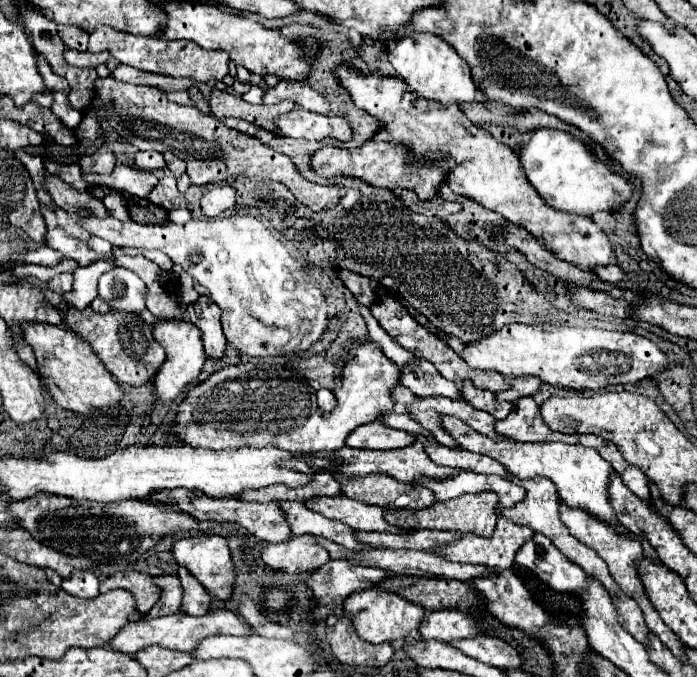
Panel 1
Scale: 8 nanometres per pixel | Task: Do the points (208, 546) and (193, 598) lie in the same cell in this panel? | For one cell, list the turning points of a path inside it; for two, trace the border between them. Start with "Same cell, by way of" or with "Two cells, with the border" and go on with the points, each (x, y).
Two cells, with the border (179, 566), (188, 569), (188, 573), (190, 573), (192, 577), (195, 577), (204, 586), (204, 589), (206, 589), (206, 591), (209, 591), (211, 598)

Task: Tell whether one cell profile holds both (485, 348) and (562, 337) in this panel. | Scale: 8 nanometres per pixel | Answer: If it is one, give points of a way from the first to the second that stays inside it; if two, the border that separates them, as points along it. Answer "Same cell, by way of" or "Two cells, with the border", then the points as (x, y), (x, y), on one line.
Same cell, by way of (524, 348)

